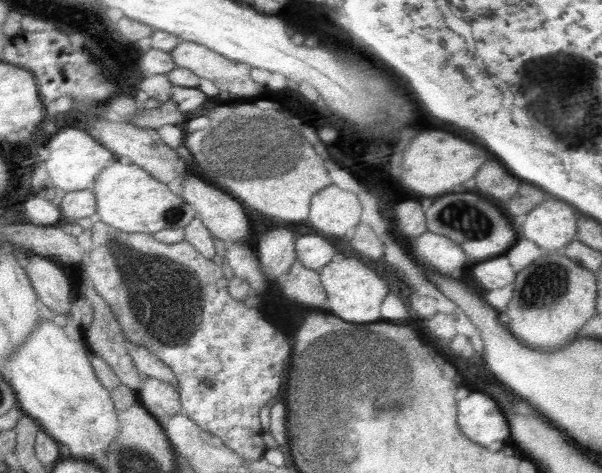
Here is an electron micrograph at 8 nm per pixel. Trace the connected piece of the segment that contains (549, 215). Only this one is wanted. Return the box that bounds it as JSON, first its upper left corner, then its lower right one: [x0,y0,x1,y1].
[519,201,577,251]

